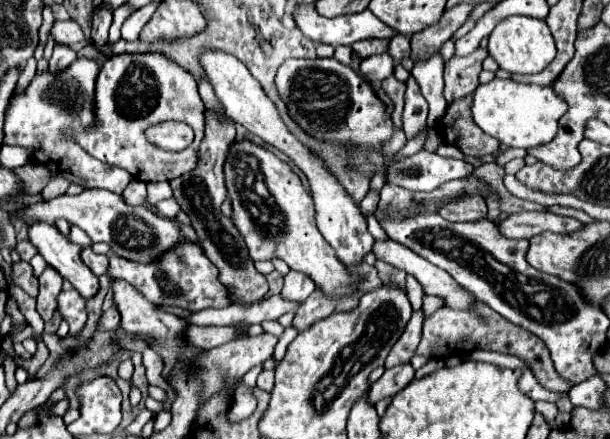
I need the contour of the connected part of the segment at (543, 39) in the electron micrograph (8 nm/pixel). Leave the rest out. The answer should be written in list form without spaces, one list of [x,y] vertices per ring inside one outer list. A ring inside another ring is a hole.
[[[508,17],[496,25],[488,41],[488,55],[498,63],[500,69],[516,75],[534,75],[546,69],[556,57],[556,47],[546,21],[534,17]]]

